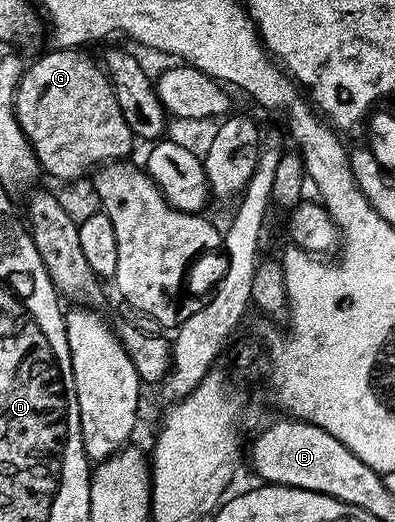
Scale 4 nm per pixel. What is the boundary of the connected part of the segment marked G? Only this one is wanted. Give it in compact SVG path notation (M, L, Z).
M58 48L41 56L24 69L17 88L16 114L23 134L33 145L40 167L49 171L57 182L74 182L88 177L98 166L104 166L121 152L123 121L121 107L104 67L81 48Z

